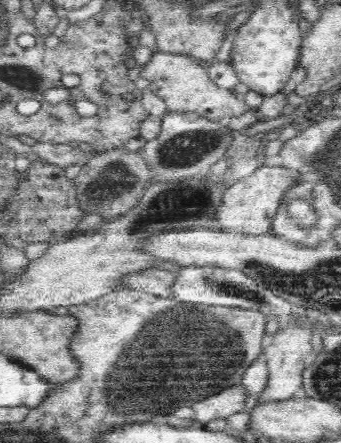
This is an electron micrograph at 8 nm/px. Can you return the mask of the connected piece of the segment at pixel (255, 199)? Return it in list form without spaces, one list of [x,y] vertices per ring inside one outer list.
[[[262,166],[253,174],[238,176],[237,182],[225,193],[222,208],[218,214],[218,226],[229,232],[262,234],[272,230],[278,208],[283,204],[286,194],[303,182],[302,174],[288,166]]]

